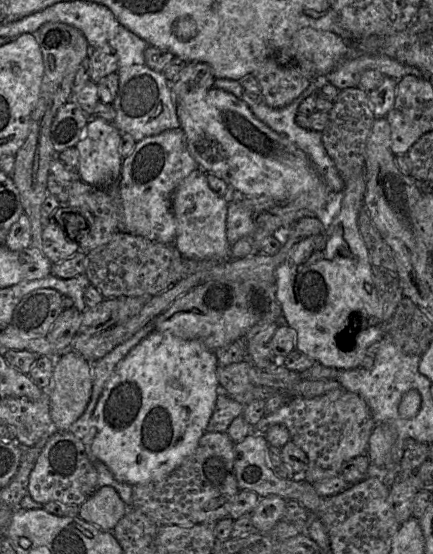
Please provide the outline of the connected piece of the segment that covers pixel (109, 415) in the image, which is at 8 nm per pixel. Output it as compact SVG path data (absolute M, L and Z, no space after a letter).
M152 331L135 347L133 347L129 353L117 364L115 370L104 387L102 395L100 396L91 417L91 426L93 426L96 430L96 435L92 441L93 455L109 468L118 481L127 483L131 486L149 482L157 482L166 478L194 452L199 440L206 432L206 427L213 414L218 397L218 367L219 363L215 352L206 348L202 342L198 340L185 340L174 336L169 332Z

